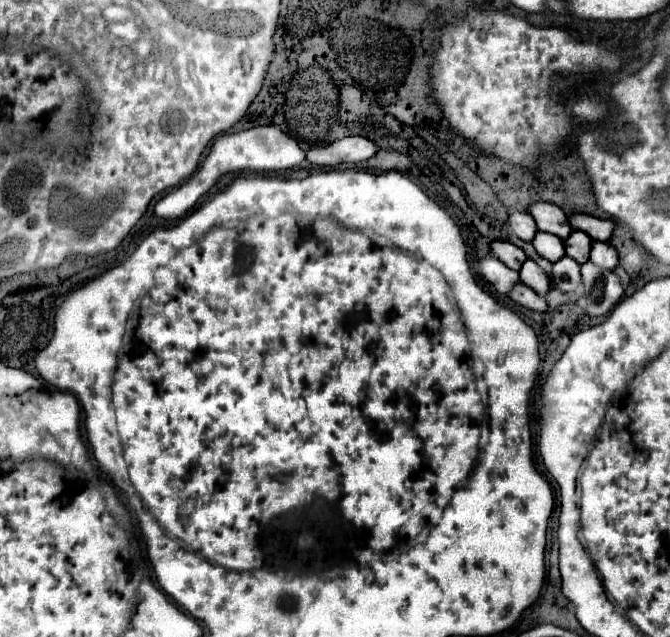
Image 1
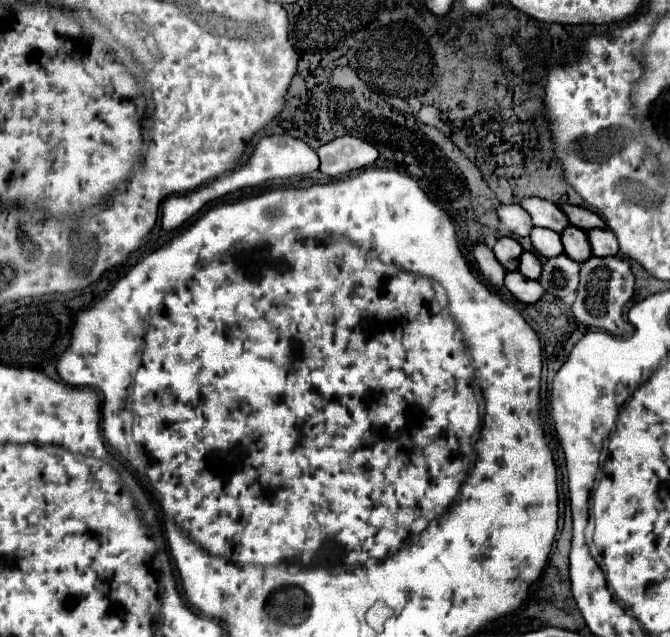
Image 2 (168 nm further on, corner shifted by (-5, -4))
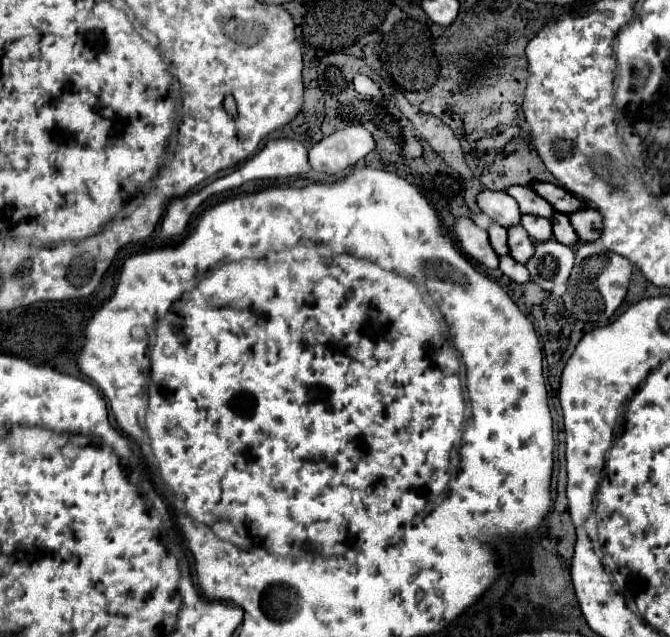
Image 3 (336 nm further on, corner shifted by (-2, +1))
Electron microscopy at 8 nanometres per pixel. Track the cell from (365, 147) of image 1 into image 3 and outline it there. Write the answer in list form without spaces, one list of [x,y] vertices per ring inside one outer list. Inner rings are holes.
[[[356,125],[324,137],[310,149],[308,155],[314,171],[338,175],[344,169],[356,165],[360,159],[364,159],[372,149],[374,149],[372,135],[364,127]]]

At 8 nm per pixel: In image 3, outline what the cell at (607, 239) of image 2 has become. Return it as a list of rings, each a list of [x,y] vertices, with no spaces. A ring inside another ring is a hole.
[[[580,209],[570,215],[570,223],[580,241],[596,241],[600,237],[602,215],[596,209]]]

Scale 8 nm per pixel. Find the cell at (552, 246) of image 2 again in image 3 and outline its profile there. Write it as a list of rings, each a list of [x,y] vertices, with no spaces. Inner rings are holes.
[[[522,215],[522,227],[534,241],[548,241],[552,237],[552,223],[550,219],[538,215]]]

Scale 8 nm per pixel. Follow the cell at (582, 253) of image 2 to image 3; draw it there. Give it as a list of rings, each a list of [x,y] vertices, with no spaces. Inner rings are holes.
[[[552,213],[550,221],[552,221],[554,237],[556,237],[560,243],[564,243],[564,245],[572,247],[572,245],[578,241],[578,237],[576,237],[576,233],[574,233],[572,225],[570,225],[568,215],[564,215],[564,213]]]

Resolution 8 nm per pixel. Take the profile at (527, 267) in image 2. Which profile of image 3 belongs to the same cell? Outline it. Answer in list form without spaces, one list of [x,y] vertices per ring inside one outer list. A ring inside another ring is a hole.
[[[516,225],[516,227],[508,229],[508,249],[510,249],[510,255],[518,263],[526,263],[528,257],[532,257],[534,245],[532,245],[532,239],[528,237],[528,233],[524,231],[524,227]]]

